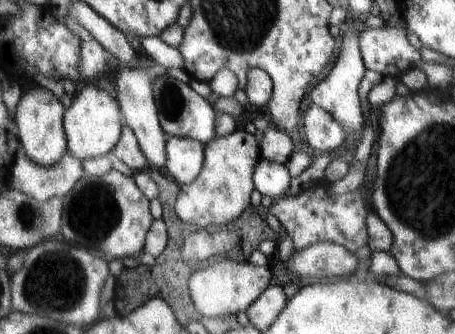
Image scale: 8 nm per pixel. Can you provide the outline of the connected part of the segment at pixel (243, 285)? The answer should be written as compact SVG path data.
M223 256L216 262L197 267L189 278L189 293L196 310L205 317L223 318L246 311L271 284L269 267L259 267L246 262L230 261Z

